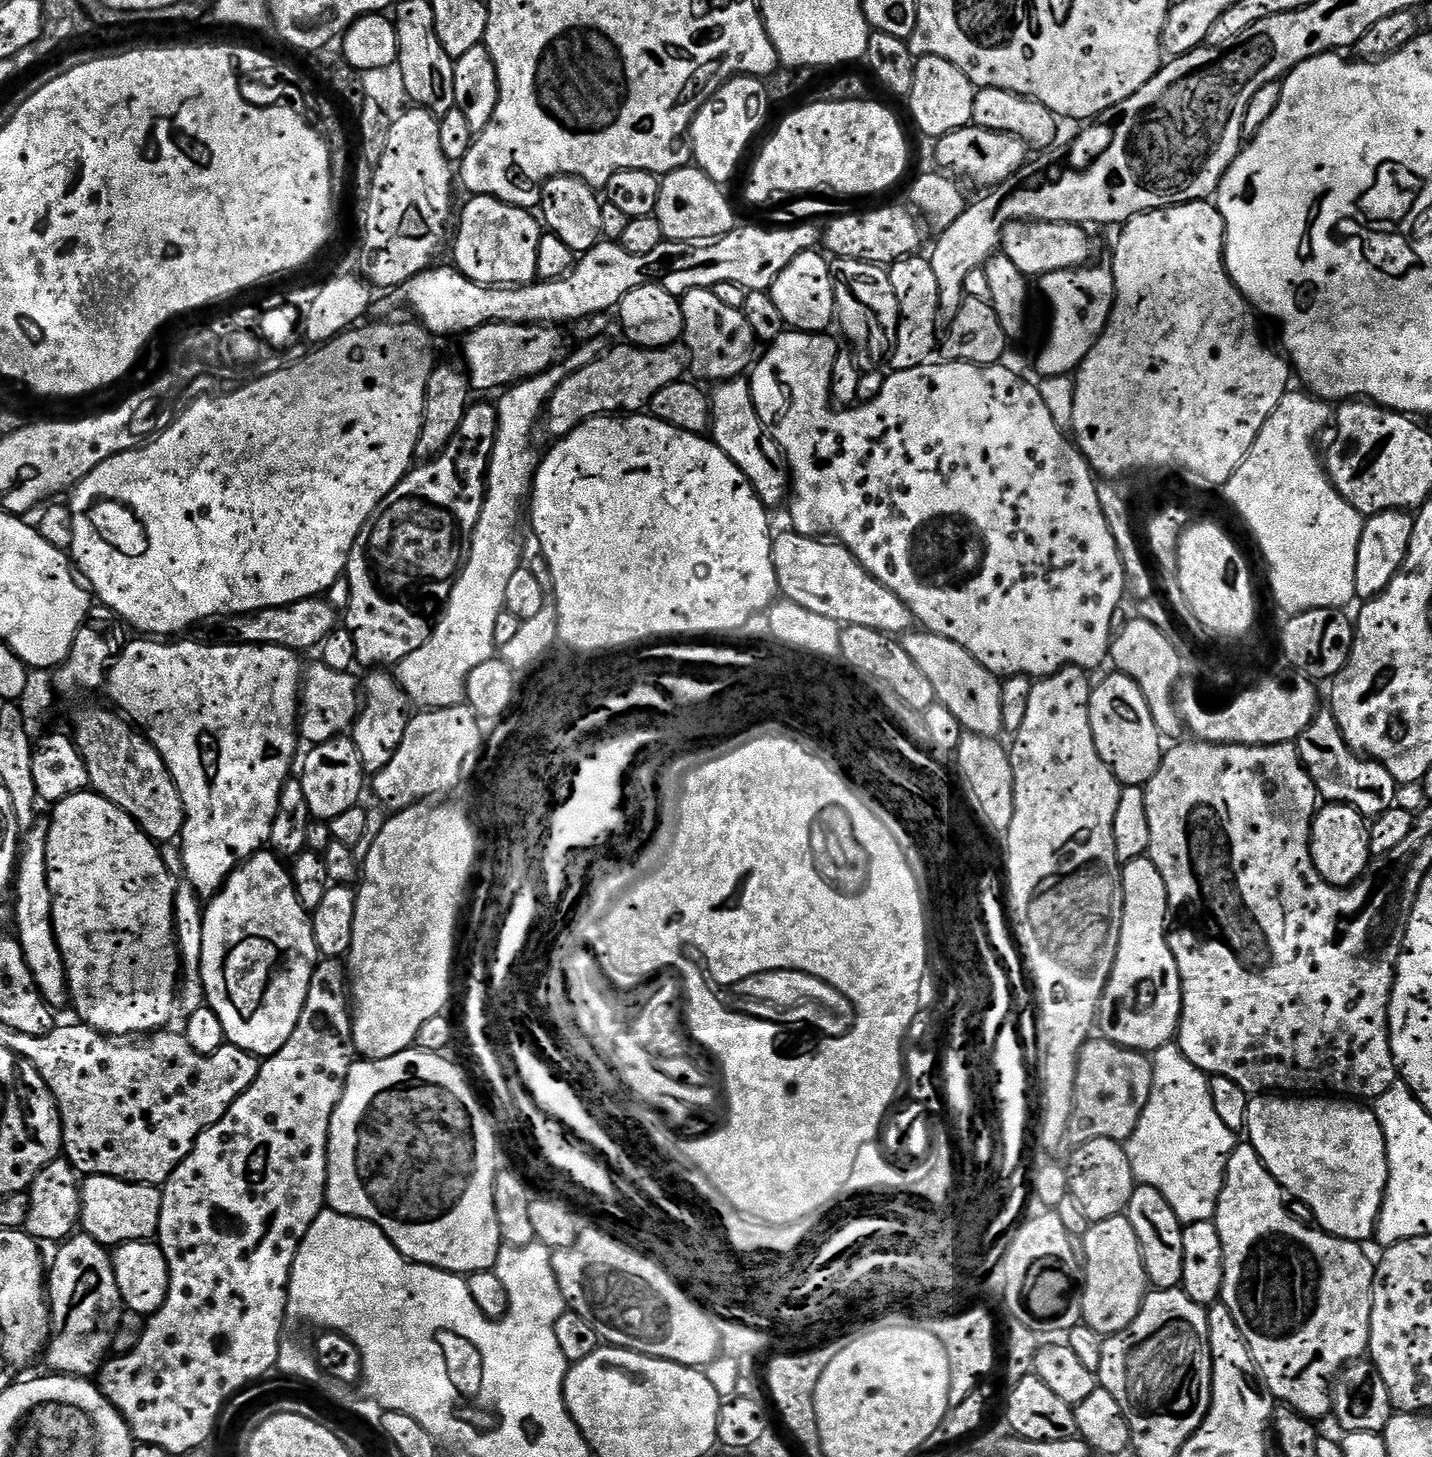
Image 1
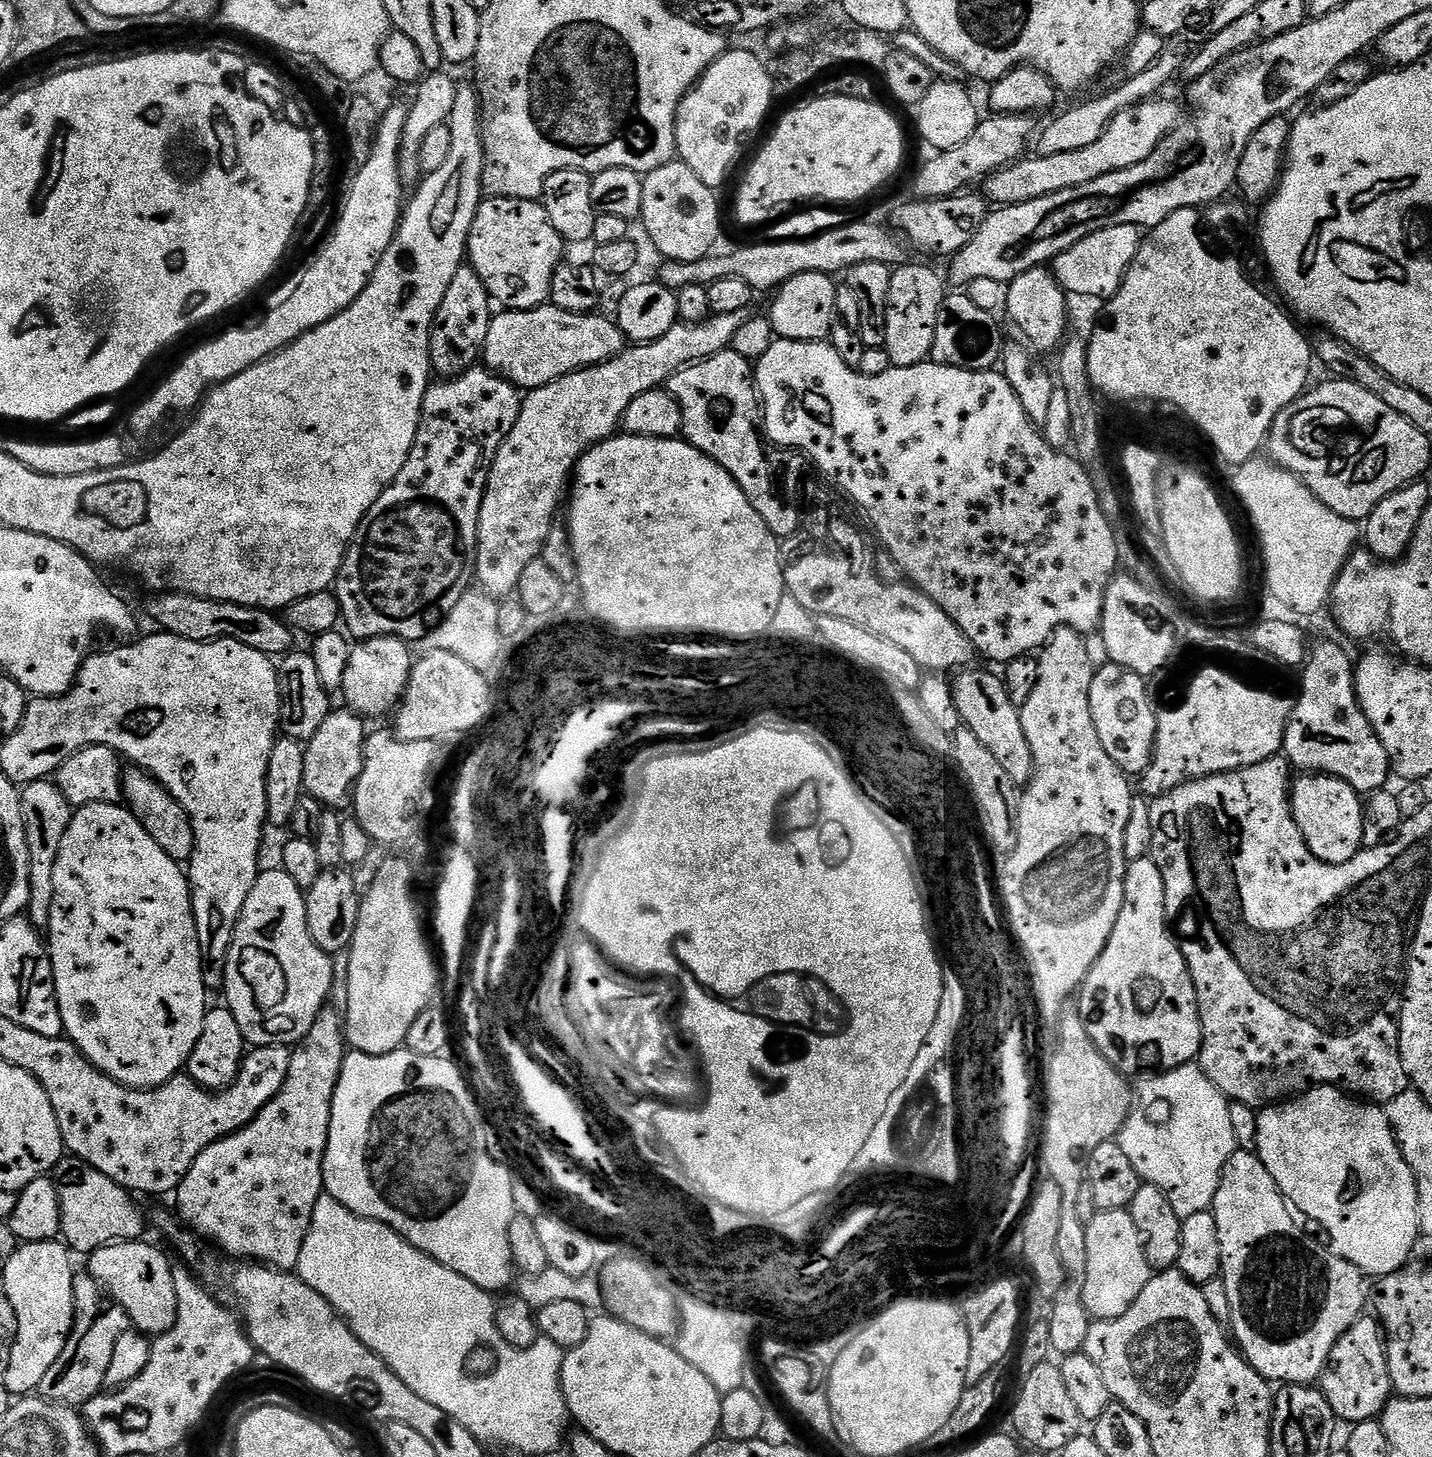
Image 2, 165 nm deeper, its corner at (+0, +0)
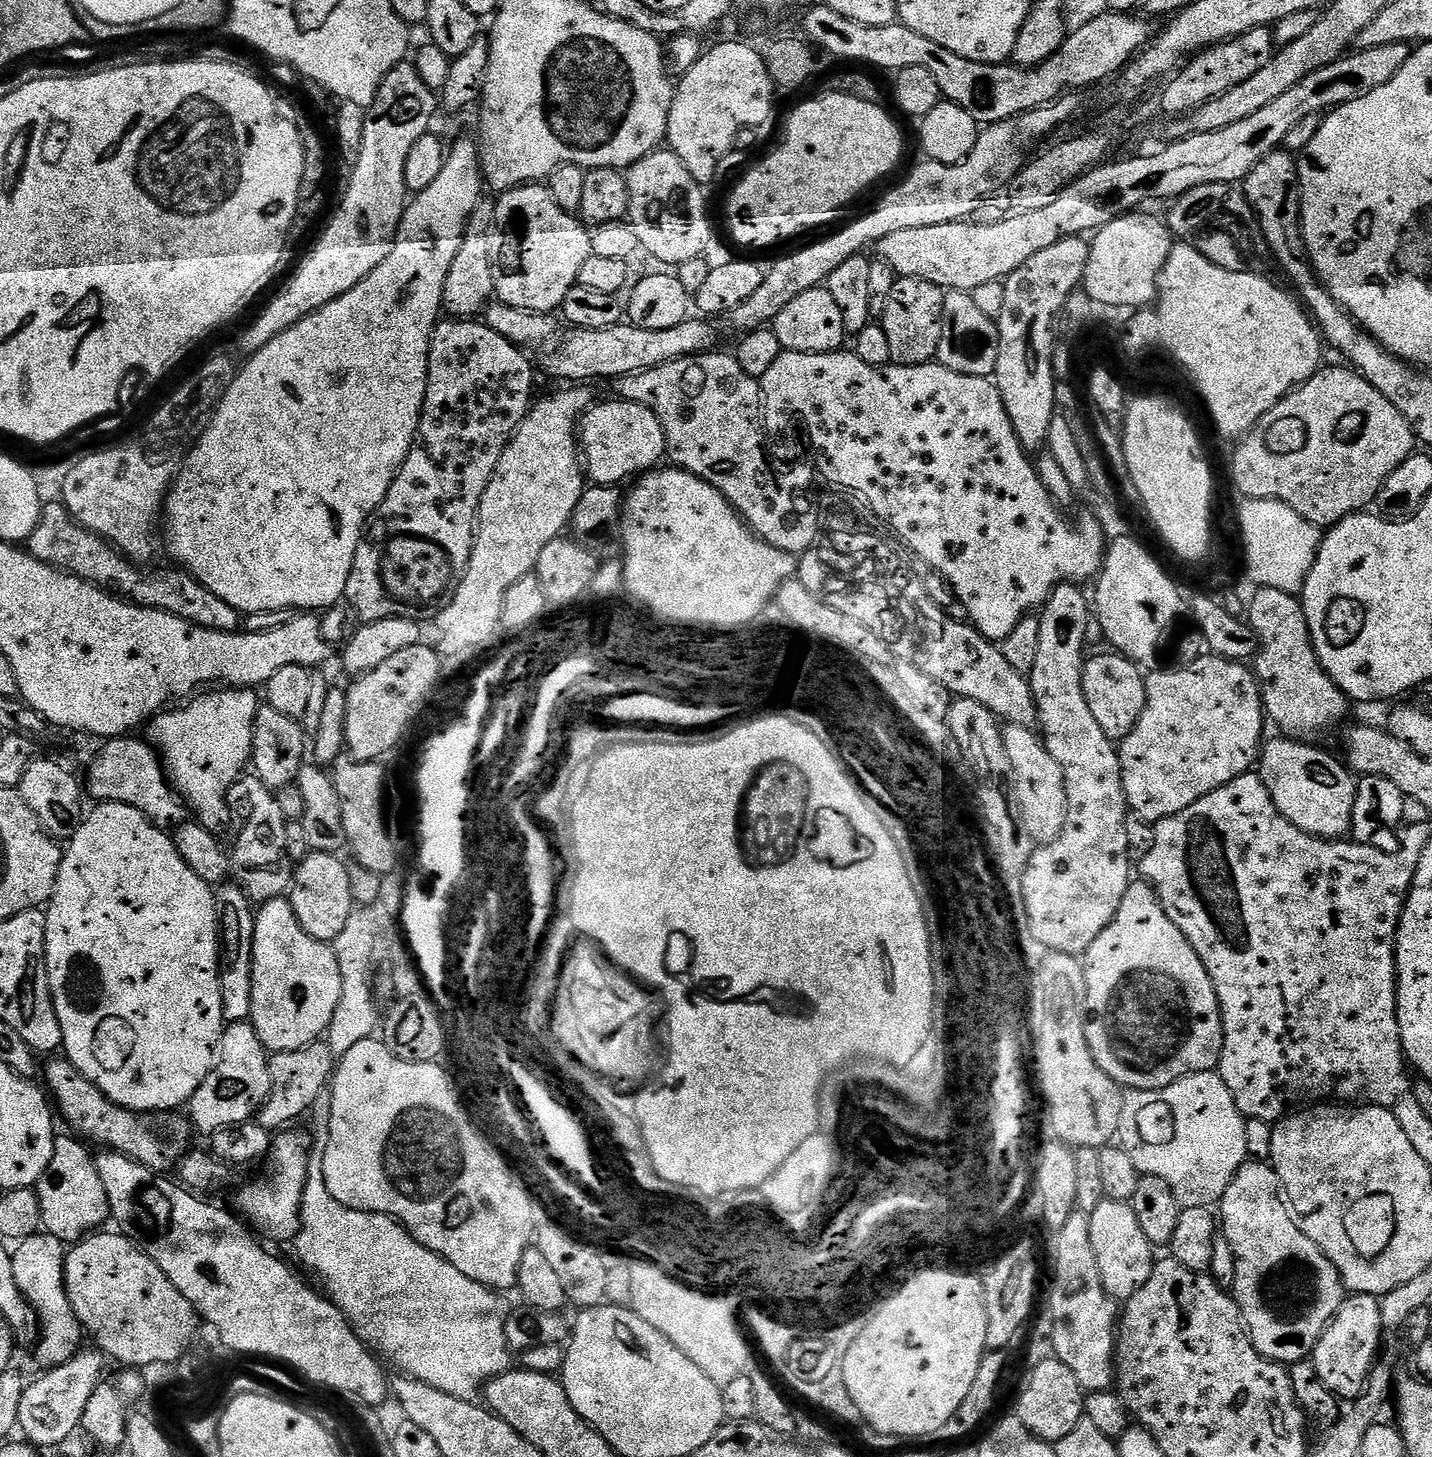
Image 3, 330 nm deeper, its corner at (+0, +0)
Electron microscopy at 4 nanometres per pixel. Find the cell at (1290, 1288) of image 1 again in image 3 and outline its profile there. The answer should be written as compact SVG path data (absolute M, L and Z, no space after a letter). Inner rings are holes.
M1249 1159L1236 1171L1230 1186L1226 1186L1226 1194L1220 1199L1218 1220L1222 1225L1222 1235L1230 1242L1230 1250L1234 1250L1236 1305L1258 1354L1285 1366L1309 1359L1318 1338L1322 1338L1326 1326L1338 1314L1346 1289L1344 1279L1330 1258L1326 1258L1319 1246L1298 1230L1271 1163Z

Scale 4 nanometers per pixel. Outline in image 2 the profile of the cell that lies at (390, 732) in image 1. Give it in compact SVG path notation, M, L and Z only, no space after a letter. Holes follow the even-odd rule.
M376 636L373 640L361 640L353 647L350 663L346 665L346 678L340 692L349 709L361 718L395 713L404 699L408 679L412 673L414 655L409 641L396 636Z

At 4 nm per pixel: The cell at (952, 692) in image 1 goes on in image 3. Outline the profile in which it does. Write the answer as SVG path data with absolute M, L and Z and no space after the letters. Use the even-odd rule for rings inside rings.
M1008 724L1003 729L1006 758L1010 758L1012 767L1014 792L1016 788L1014 808L1018 813L1019 827L1029 841L1036 840L1037 845L1042 845L1056 840L1058 834L1062 834L1068 807L1062 766L1054 762L1054 754L1048 752L1041 737L1034 733L1032 728L1023 728L1017 724Z

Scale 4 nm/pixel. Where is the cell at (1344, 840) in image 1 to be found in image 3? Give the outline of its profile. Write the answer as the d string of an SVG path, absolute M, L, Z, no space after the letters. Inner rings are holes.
M1300 738L1280 739L1284 740L1269 739L1258 757L1258 775L1277 810L1298 830L1311 836L1322 840L1347 837L1352 827L1357 777L1339 759L1315 748L1315 743Z

